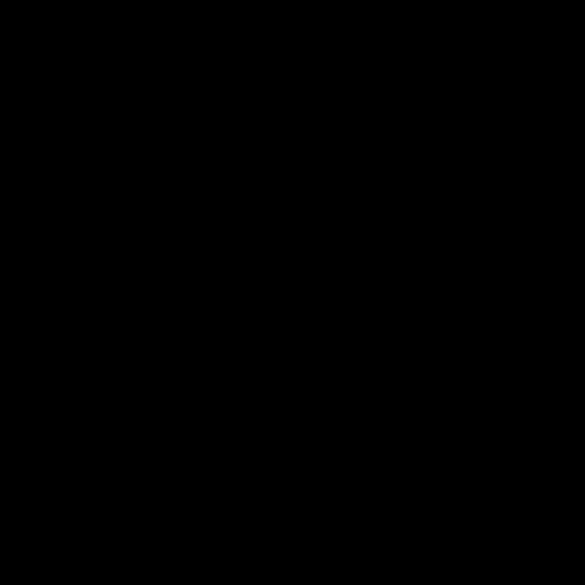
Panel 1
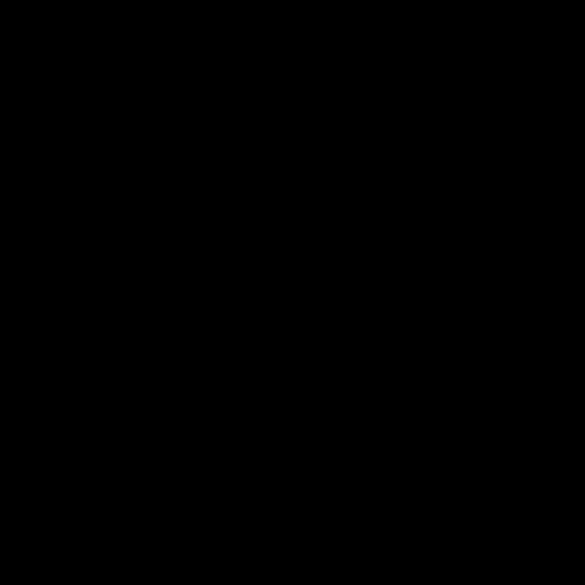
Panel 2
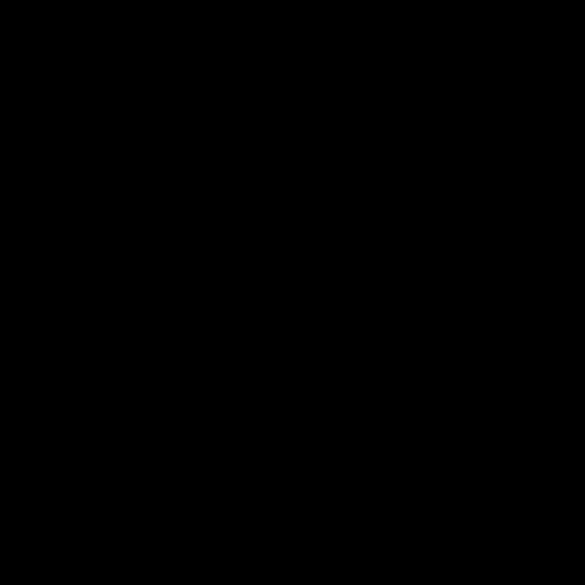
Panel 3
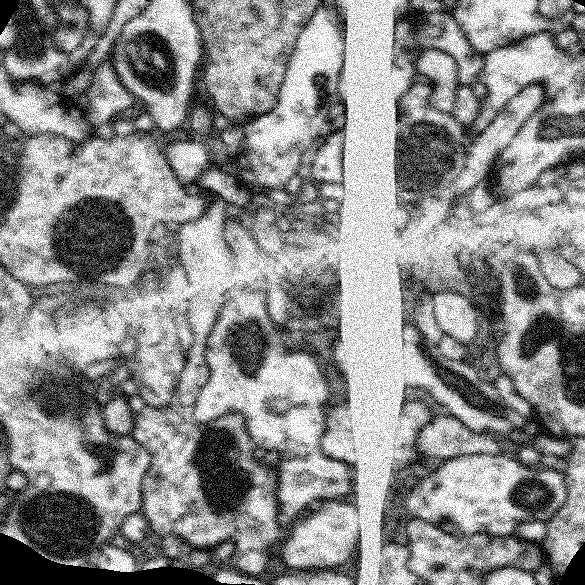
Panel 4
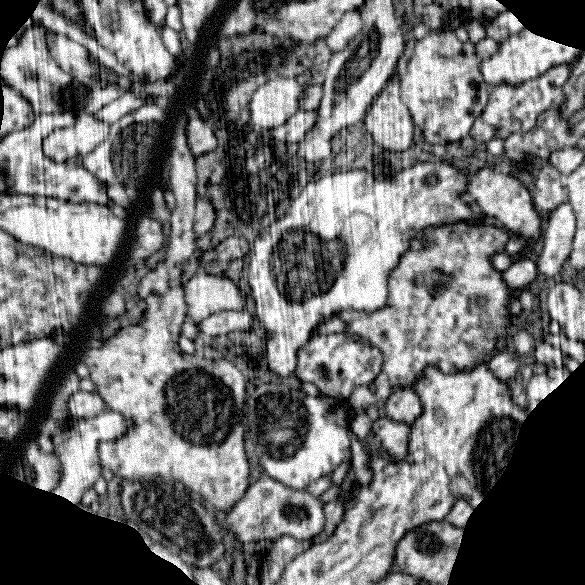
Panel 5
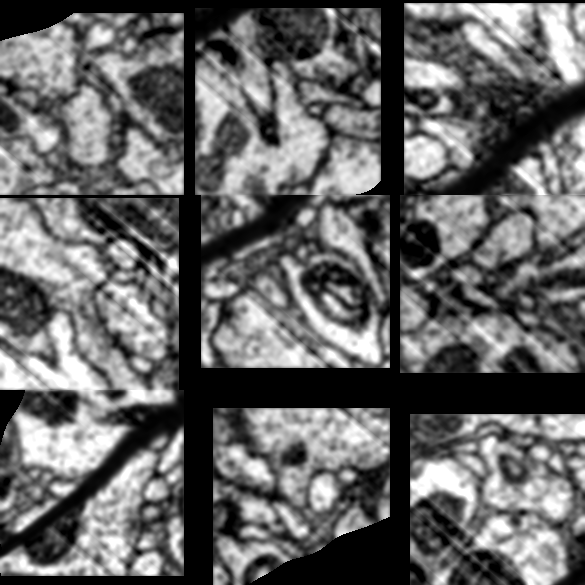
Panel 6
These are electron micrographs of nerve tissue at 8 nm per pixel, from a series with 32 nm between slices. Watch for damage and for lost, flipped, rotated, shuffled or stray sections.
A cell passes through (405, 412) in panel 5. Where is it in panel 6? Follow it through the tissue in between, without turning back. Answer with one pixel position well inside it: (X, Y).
(126, 252)

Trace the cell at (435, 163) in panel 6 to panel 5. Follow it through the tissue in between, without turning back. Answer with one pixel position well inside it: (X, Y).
(275, 103)

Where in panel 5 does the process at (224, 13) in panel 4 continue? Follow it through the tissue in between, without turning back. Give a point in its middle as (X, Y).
(28, 292)

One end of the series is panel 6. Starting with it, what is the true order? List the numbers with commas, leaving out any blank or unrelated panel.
6, 4, 5

